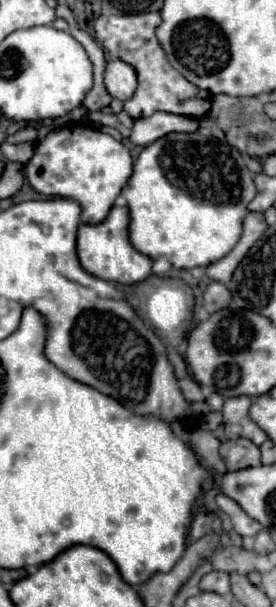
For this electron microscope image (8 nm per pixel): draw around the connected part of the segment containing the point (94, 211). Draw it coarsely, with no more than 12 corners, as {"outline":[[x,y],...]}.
{"outline":[[86,125],[52,131],[24,167],[46,197],[102,223],[130,151]]}

